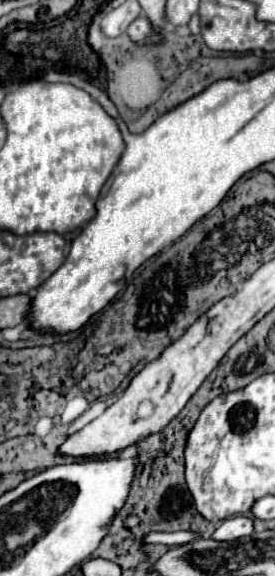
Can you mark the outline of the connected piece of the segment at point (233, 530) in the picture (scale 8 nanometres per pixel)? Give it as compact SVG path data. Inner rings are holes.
M235 516L221 522L221 526L215 530L215 540L237 540L243 536L253 534L253 518L249 516Z

